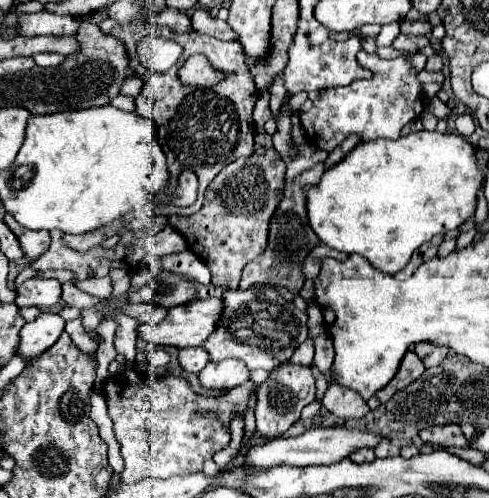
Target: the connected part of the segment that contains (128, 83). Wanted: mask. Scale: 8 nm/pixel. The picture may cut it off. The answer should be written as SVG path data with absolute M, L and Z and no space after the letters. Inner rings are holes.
M129 74L129 76L125 78L125 84L123 84L121 92L123 92L123 94L129 94L129 96L135 98L135 96L139 94L141 86L143 86L143 80L141 80L137 74Z

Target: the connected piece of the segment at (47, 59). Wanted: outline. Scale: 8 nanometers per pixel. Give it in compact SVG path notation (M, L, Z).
M54 52L50 53L38 53L33 54L33 60L37 66L43 66L43 68L49 68L49 66L57 66L63 62L63 55Z

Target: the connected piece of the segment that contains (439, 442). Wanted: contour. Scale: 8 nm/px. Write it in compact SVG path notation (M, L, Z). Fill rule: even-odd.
M445 424L445 426L425 428L425 430L419 432L419 436L425 444L437 446L437 448L449 448L449 446L467 448L469 446L469 440L463 436L459 424Z

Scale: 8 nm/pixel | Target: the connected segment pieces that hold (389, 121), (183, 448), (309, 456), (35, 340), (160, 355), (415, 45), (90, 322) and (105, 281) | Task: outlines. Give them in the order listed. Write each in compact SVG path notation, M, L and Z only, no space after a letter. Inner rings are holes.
M358 52L357 60L361 65L371 65L371 80L357 80L345 88L325 90L321 98L313 102L311 110L299 116L307 130L307 140L317 142L315 146L321 150L333 152L351 134L361 136L363 142L377 138L397 140L401 128L423 112L421 84L415 78L417 70L403 56L381 60L377 54Z
M123 370L117 376L109 376L103 384L115 438L125 460L123 482L201 472L205 460L211 460L215 452L229 446L233 416L245 416L249 394L257 390L257 384L247 380L221 396L203 396L193 392L191 384L181 376L153 376L137 370Z
M311 428L301 436L295 438L273 438L273 440L265 440L259 444L253 444L247 454L245 460L241 464L241 468L245 470L269 470L275 466L309 466L309 464L333 464L339 462L341 458L347 458L351 452L355 452L357 448L363 446L371 446L375 448L379 444L381 436L375 434L365 434L359 430L347 430L347 428Z
M43 312L33 322L21 328L21 342L17 352L31 360L53 346L65 328L65 320L57 312Z
M158 349L155 352L146 352L146 363L154 368L165 366L170 361L170 354L164 349Z
M399 34L395 38L395 42L393 42L393 48L401 50L401 52L419 52L425 46L429 46L429 38L427 36L405 36L405 34Z
M83 310L83 324L85 324L85 330L93 336L97 336L97 326L99 326L99 320L101 320L101 314L97 314L95 310Z
M101 276L101 278L87 278L83 282L77 284L79 290L87 292L87 294L93 294L93 296L99 296L99 298L109 298L111 292L113 292L113 286L111 286L111 278L109 276Z

